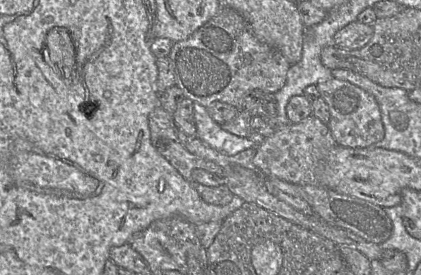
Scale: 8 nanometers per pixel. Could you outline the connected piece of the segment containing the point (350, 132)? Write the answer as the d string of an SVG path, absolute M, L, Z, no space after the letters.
M332 77L318 83L320 98L327 103L330 120L328 128L337 145L347 148L365 148L384 138L381 110L376 99L362 88L345 80Z

